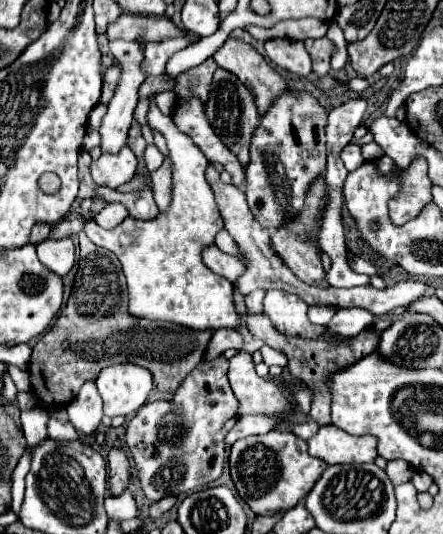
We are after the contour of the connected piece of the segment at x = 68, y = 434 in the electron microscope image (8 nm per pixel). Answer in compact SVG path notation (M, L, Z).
M57 418L49 420L49 438L57 442L69 442L69 440L81 440L81 434L71 426L71 422L61 422Z

